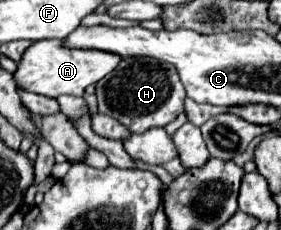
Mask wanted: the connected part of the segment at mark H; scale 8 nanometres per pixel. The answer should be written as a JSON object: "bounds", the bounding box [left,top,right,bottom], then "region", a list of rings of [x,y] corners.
{"bounds":[95,57,185,133],"region":[[[149,57],[121,59],[117,69],[113,69],[113,73],[105,75],[97,83],[95,93],[99,101],[99,111],[117,119],[131,133],[143,133],[149,127],[165,127],[179,113],[183,113],[185,101],[185,89],[173,65]]]}

